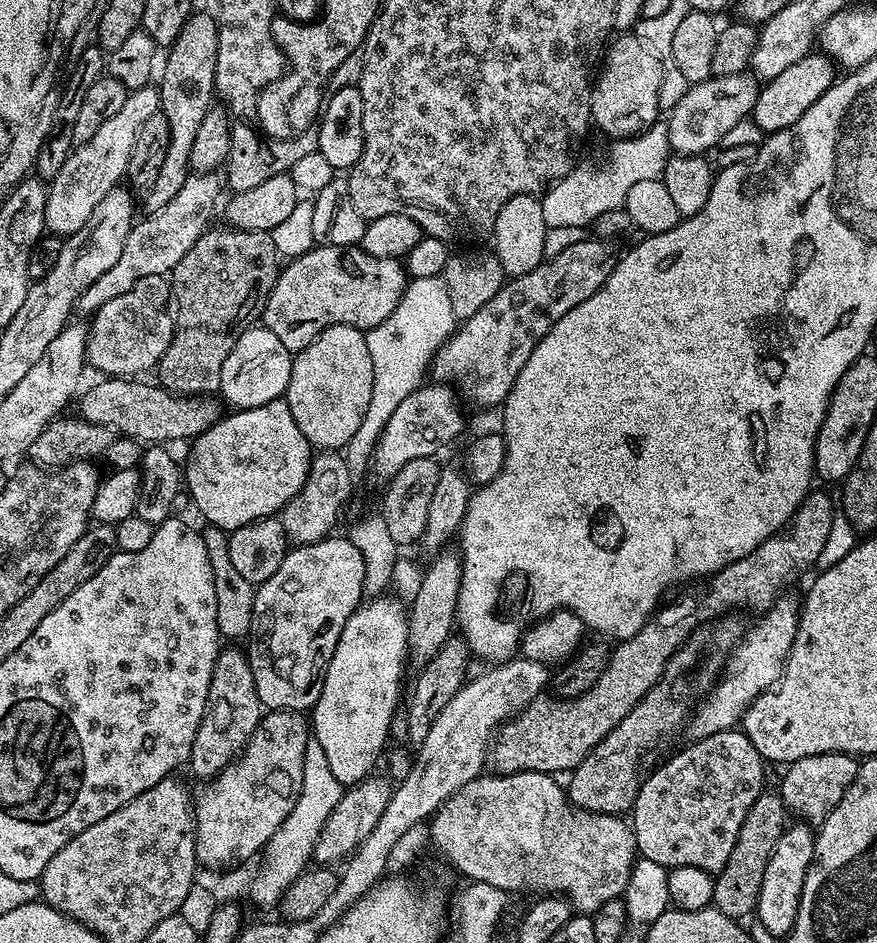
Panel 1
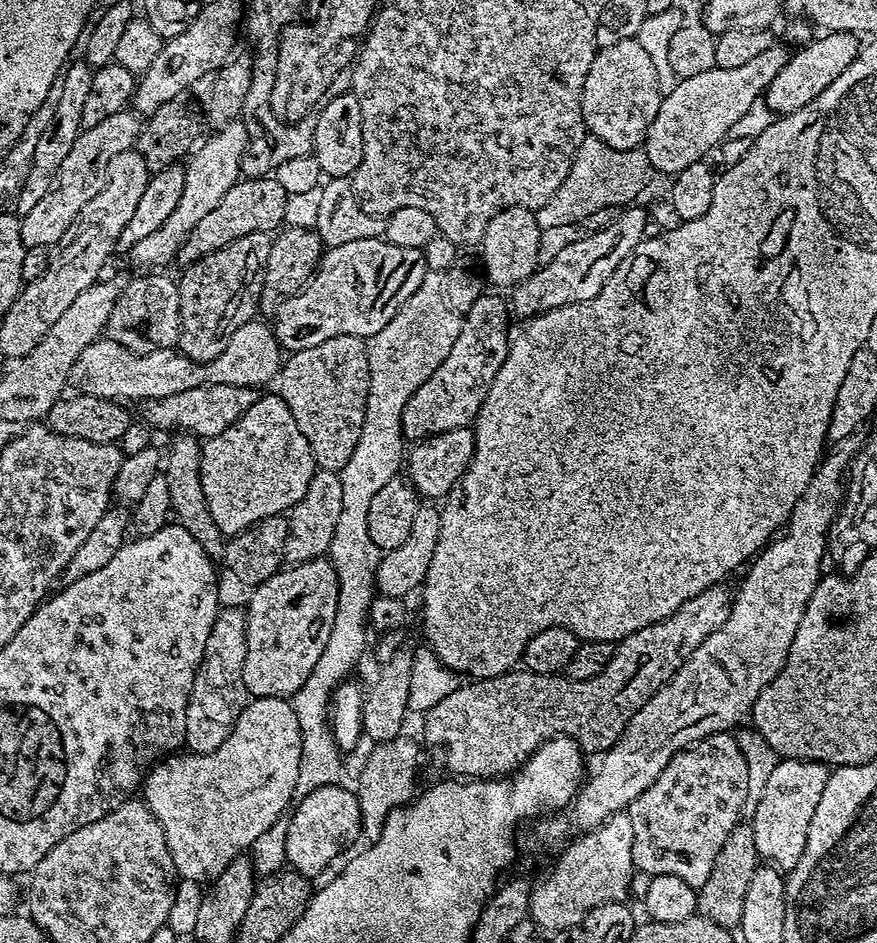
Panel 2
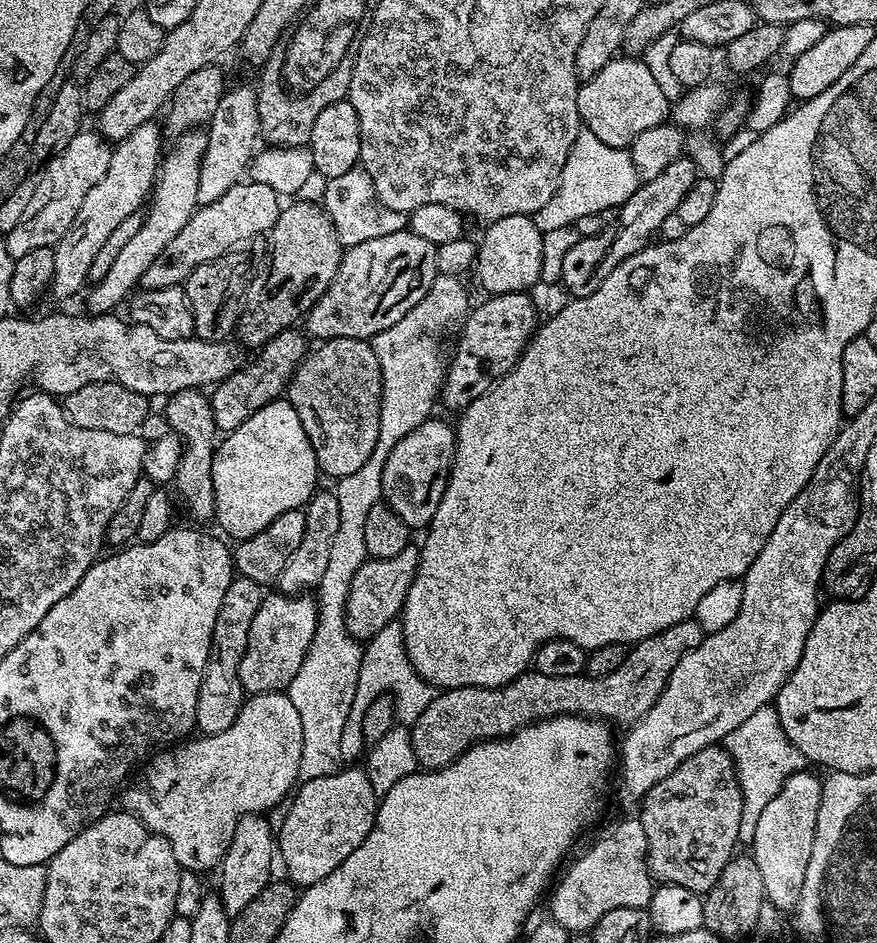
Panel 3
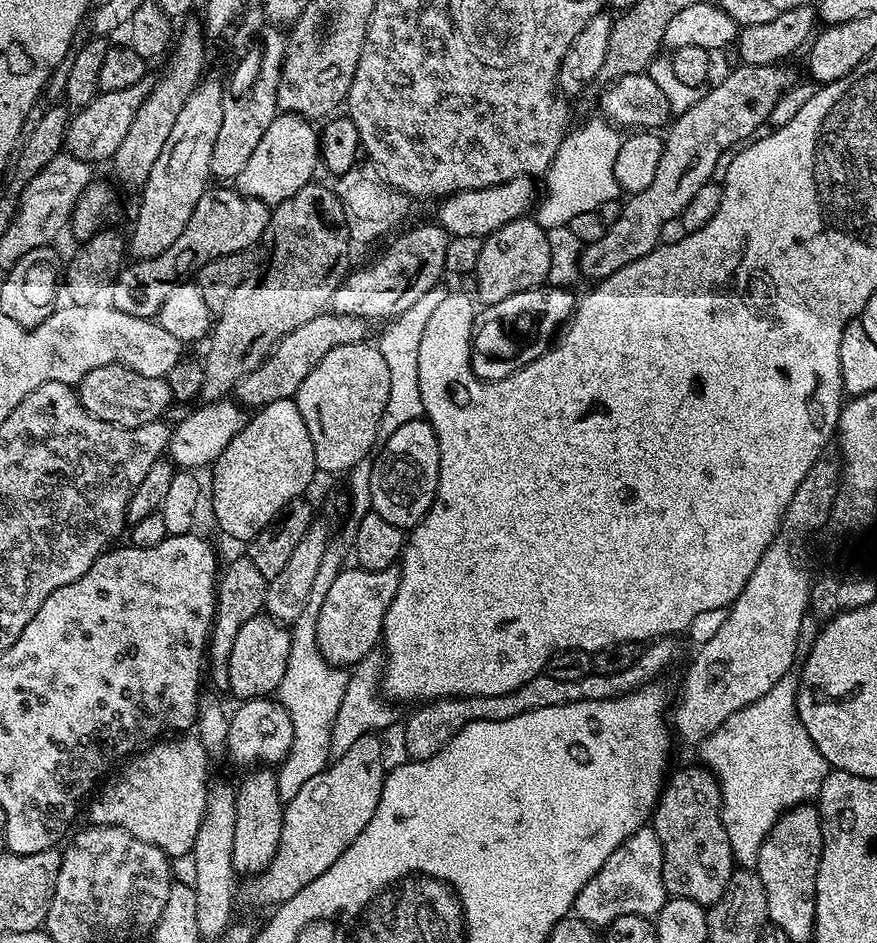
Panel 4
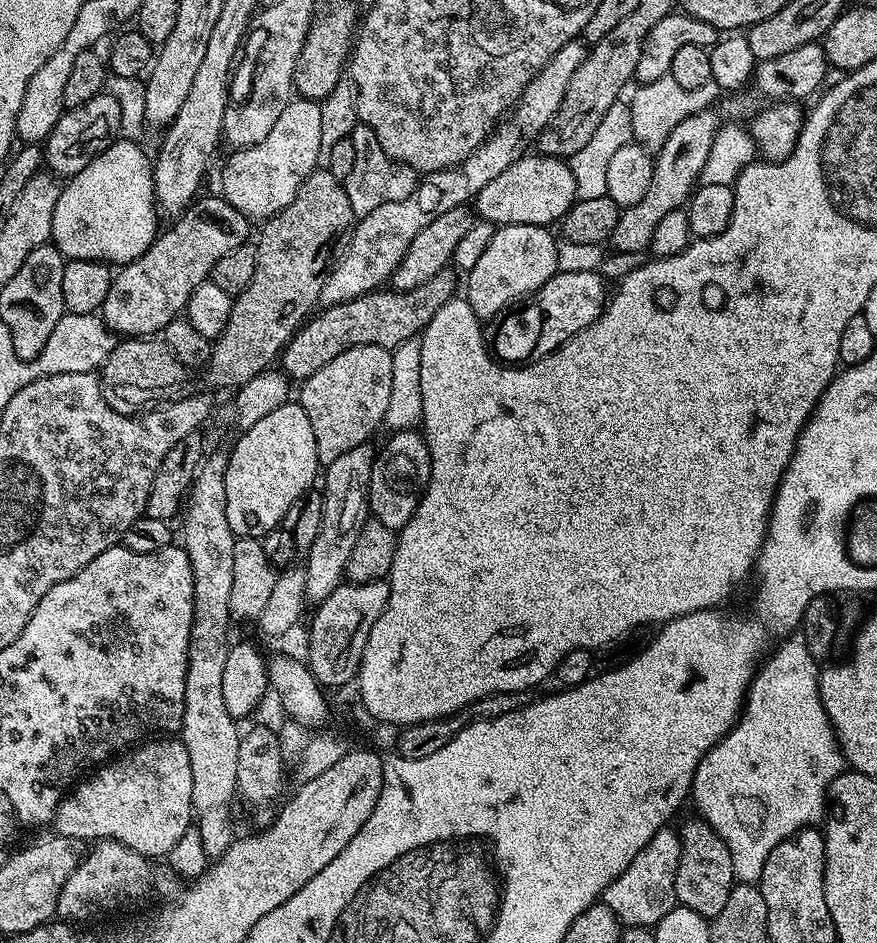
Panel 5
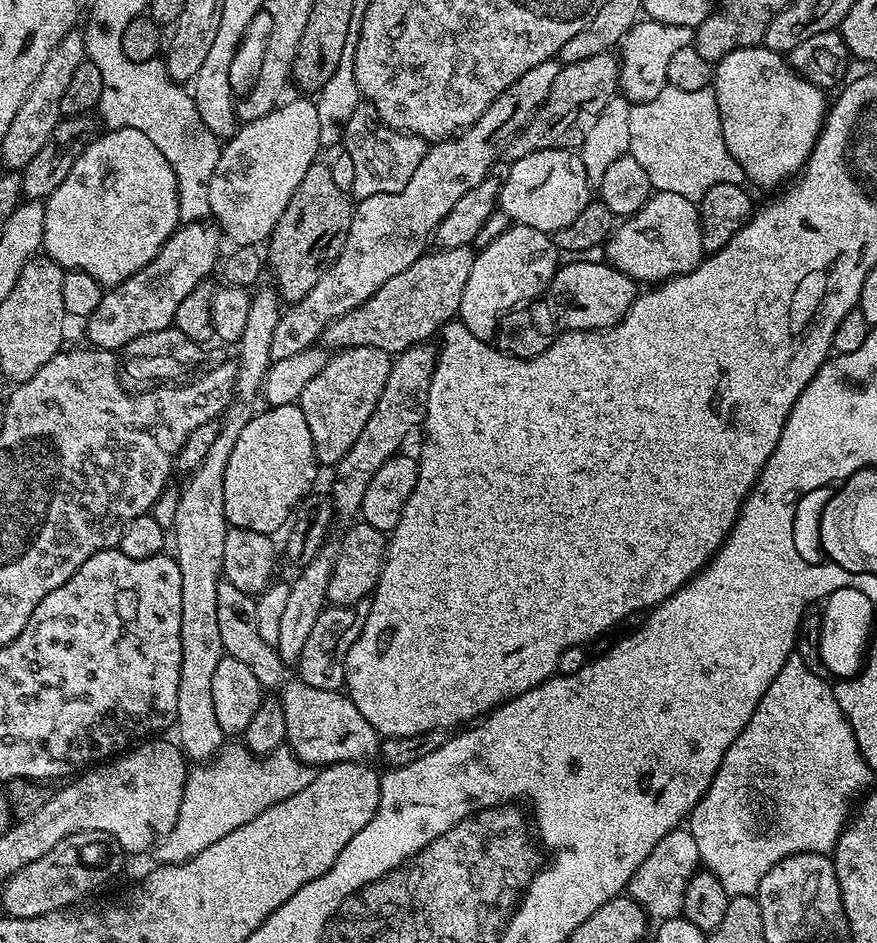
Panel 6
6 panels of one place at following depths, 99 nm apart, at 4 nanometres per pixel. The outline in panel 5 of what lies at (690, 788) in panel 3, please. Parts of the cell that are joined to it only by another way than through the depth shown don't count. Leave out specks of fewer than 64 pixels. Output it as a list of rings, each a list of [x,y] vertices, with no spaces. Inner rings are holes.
[[[693,818],[684,825],[679,825],[680,861],[674,874],[674,894],[676,903],[681,908],[694,910],[711,918],[722,914],[722,906],[730,899],[730,890],[736,880],[734,866],[730,862],[730,850],[726,842],[705,820]]]

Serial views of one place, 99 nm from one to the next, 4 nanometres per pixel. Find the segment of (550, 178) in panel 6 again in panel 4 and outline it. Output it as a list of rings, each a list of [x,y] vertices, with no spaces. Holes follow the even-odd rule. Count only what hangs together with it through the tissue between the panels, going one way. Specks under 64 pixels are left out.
[[[519,176],[518,178],[510,178],[510,182],[502,182],[493,188],[454,192],[451,196],[443,197],[439,201],[440,217],[438,217],[438,223],[449,237],[478,236],[483,238],[488,236],[494,230],[506,226],[511,220],[521,219],[527,213],[524,211],[528,207],[528,211],[533,207],[538,196],[538,188],[532,184],[535,184],[533,177]]]

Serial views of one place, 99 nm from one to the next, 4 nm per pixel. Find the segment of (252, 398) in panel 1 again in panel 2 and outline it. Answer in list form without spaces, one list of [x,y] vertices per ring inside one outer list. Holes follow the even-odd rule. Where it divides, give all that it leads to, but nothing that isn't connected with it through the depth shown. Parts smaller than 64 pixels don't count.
[[[252,318],[234,330],[234,334],[228,339],[226,350],[222,350],[222,354],[218,354],[218,358],[214,358],[208,364],[194,362],[172,348],[153,348],[141,354],[131,352],[117,340],[107,338],[95,340],[90,346],[86,346],[86,350],[82,350],[82,354],[78,354],[78,362],[74,362],[70,380],[73,385],[77,384],[80,387],[77,389],[85,396],[97,396],[121,402],[129,402],[128,400],[147,402],[161,400],[170,394],[178,394],[182,390],[194,390],[203,384],[233,384],[234,386],[259,389],[260,384],[268,384],[271,380],[273,383],[277,379],[281,363],[282,349],[276,340],[275,331],[269,325],[267,328],[266,325],[259,324],[255,318]]]

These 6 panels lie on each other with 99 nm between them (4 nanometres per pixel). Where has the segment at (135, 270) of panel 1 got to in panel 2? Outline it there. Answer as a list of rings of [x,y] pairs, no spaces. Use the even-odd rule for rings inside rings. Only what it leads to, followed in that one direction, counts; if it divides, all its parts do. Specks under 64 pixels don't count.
[[[233,122],[213,131],[211,135],[204,145],[201,143],[187,157],[183,165],[186,186],[182,186],[182,198],[178,198],[178,206],[174,206],[170,218],[166,218],[166,222],[162,222],[162,226],[158,226],[154,234],[146,234],[146,238],[142,238],[142,242],[138,242],[132,248],[130,259],[140,267],[140,270],[160,270],[163,269],[160,268],[163,264],[171,265],[176,259],[178,250],[186,242],[190,230],[194,230],[194,226],[202,222],[203,216],[210,214],[210,210],[214,210],[214,206],[222,202],[226,190],[230,190],[230,186],[234,186],[237,180],[241,179],[240,163],[248,145],[248,135],[243,123]]]

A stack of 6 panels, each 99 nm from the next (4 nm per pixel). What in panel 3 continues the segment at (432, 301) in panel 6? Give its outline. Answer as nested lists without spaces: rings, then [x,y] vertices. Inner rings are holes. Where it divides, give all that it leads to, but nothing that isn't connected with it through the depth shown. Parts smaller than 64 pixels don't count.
[[[302,326],[282,330],[255,353],[256,361],[253,364],[248,364],[245,368],[244,365],[237,367],[236,371],[228,375],[222,383],[211,389],[212,410],[216,427],[221,433],[233,432],[238,426],[242,426],[242,422],[246,422],[246,418],[262,410],[262,406],[285,395],[288,384],[292,381],[292,375],[296,373],[296,368],[309,351],[310,344],[304,341],[309,336],[309,332]]]

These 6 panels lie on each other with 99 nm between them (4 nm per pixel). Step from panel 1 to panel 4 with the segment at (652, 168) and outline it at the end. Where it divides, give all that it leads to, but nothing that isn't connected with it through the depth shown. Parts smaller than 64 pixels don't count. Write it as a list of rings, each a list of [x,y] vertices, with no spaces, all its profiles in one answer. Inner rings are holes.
[[[599,119],[588,120],[581,128],[573,127],[564,137],[562,146],[558,146],[554,162],[550,162],[546,173],[548,185],[542,188],[542,199],[534,208],[535,222],[545,230],[566,227],[570,218],[586,214],[586,210],[598,210],[602,202],[610,202],[621,195],[618,178],[614,178],[614,162],[618,159],[622,132],[616,124]]]

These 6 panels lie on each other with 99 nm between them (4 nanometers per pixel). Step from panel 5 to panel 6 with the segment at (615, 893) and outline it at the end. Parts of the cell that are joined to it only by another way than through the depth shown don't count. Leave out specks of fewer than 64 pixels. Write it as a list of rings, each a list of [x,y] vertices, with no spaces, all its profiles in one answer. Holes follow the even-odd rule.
[[[687,827],[675,828],[658,842],[658,846],[654,846],[654,850],[650,850],[650,854],[646,854],[646,862],[634,870],[626,889],[627,895],[644,908],[653,921],[673,920],[675,916],[681,915],[680,907],[686,886],[700,867],[698,842],[694,842]]]

